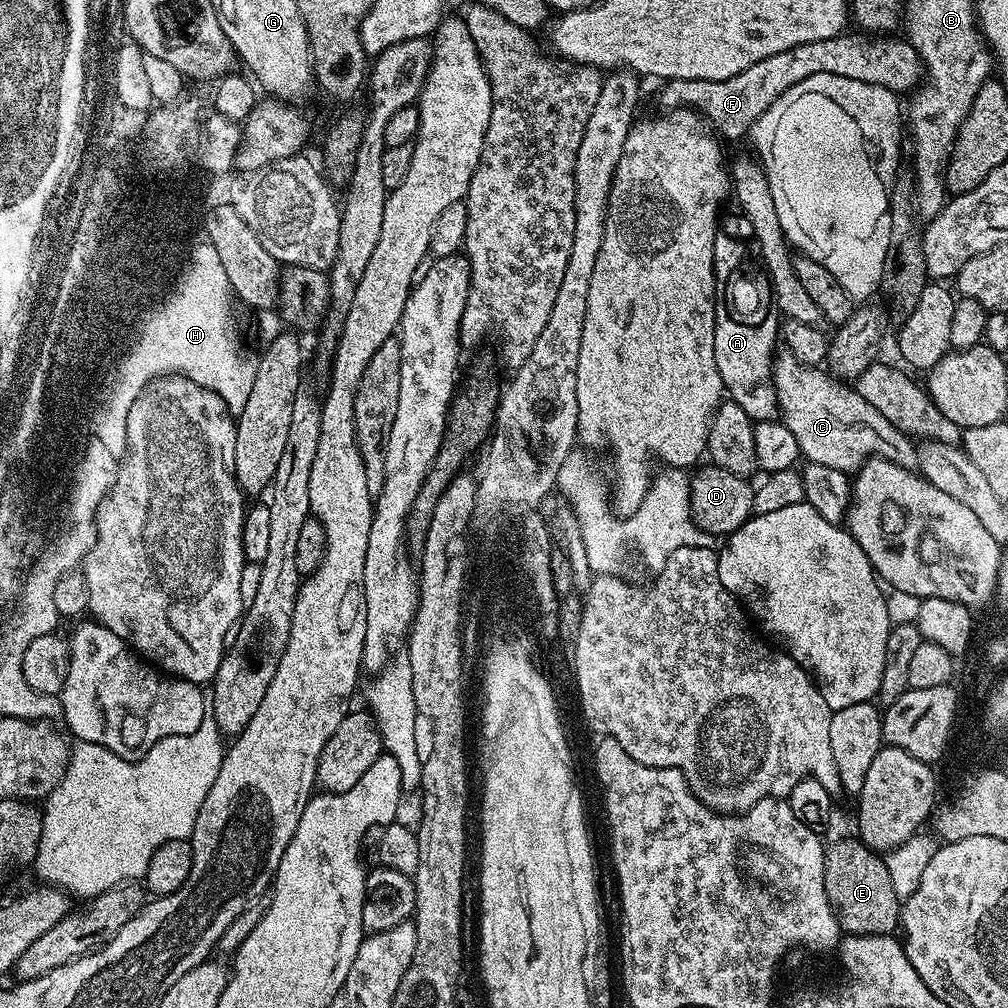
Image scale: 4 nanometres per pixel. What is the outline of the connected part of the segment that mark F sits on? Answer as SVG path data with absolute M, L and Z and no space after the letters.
M864 34L848 35L822 38L818 42L808 42L790 50L782 50L782 54L774 54L770 58L762 58L762 62L754 62L754 66L734 74L734 78L670 80L663 85L664 96L672 103L669 105L683 106L699 112L727 141L726 139L736 140L742 135L745 137L757 118L775 100L786 94L786 90L798 86L798 82L814 74L838 74L838 78L854 78L858 82L877 84L897 94L911 93L921 83L925 75L924 63L920 61L913 44L903 39L895 40L897 37L892 34L884 34L879 38L869 38Z

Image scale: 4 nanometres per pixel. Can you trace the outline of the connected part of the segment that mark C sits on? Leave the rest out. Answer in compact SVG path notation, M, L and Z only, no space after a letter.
M781 347L772 362L772 385L776 388L779 419L790 430L790 434L794 434L794 442L798 442L800 455L807 463L830 466L830 470L842 470L852 474L866 461L876 457L894 462L903 468L916 468L917 447L913 441L903 432L899 432L886 418L882 418L882 414L878 414L878 410L874 410L874 406L866 402L866 398L856 393L855 387L840 383L823 367L798 362L798 358L794 358L788 348Z

